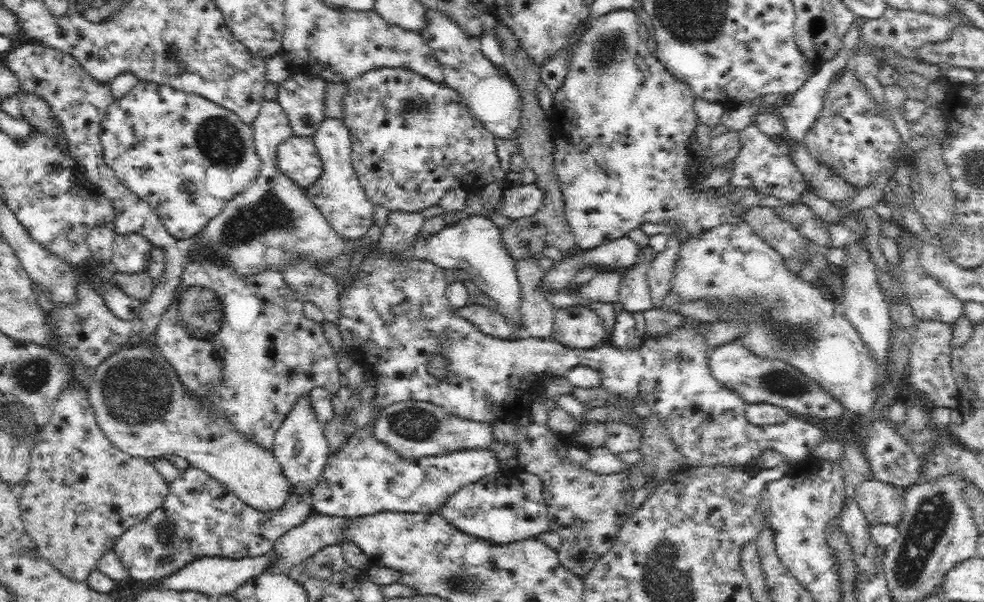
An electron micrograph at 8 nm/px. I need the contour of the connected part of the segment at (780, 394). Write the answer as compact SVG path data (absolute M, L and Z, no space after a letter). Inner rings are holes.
M739 339L715 347L709 354L708 362L712 376L720 384L735 390L746 403L768 403L784 407L800 417L812 416L822 420L840 417L845 411L842 404L818 382L784 360L756 356Z

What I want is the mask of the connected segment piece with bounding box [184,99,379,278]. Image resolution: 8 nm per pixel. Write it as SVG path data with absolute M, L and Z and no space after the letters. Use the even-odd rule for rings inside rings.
M264 100L258 116L254 119L252 128L256 153L262 162L262 169L258 177L251 186L246 187L244 192L240 192L241 194L232 198L226 204L223 212L212 218L198 235L186 242L191 246L189 251L184 248L186 258L194 257L194 259L202 259L202 261L210 259L210 261L218 261L218 263L226 261L239 276L248 278L264 272L264 269L281 271L284 265L291 265L296 259L306 259L312 265L317 266L318 263L329 261L331 258L344 253L350 253L353 256L356 251L360 251L364 257L375 253L379 243L368 245L368 243L364 243L364 237L355 240L342 238L318 211L314 202L307 198L304 188L279 170L277 149L282 145L282 142L295 135L290 126L288 115L277 100Z

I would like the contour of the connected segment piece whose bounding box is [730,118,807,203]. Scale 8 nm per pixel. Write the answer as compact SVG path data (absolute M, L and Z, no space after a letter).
M752 122L739 132L742 150L738 152L738 156L732 166L732 178L730 178L730 186L742 186L742 188L755 188L764 194L764 197L774 196L782 202L794 203L807 190L806 182L798 168L789 159L788 154L780 149L780 146L771 140L766 134L763 134L757 127L757 123Z

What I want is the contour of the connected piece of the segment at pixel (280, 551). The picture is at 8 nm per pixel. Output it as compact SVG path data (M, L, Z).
M313 512L300 526L292 528L274 543L274 562L268 570L288 572L325 546L342 543L348 517Z

